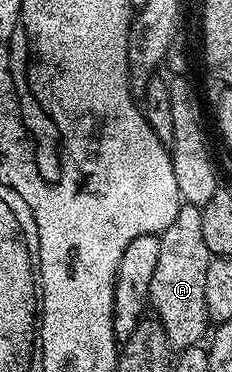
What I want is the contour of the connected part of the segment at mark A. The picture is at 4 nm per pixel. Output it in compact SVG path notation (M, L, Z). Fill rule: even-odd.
M182 204L171 227L159 235L159 260L155 263L155 276L151 278L149 304L157 322L163 327L170 346L180 351L198 344L210 328L207 315L207 267L211 254L203 240L203 215L196 205Z

